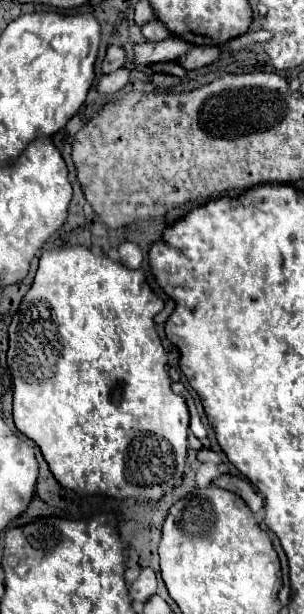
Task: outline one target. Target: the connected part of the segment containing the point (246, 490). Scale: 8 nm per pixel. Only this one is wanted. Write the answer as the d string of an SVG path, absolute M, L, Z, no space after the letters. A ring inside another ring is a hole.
M221 474L217 480L213 480L215 486L219 488L225 488L229 492L235 492L237 496L241 496L245 500L245 504L253 510L253 512L259 512L263 508L263 498L261 494L243 478L239 476L231 476L231 474Z

